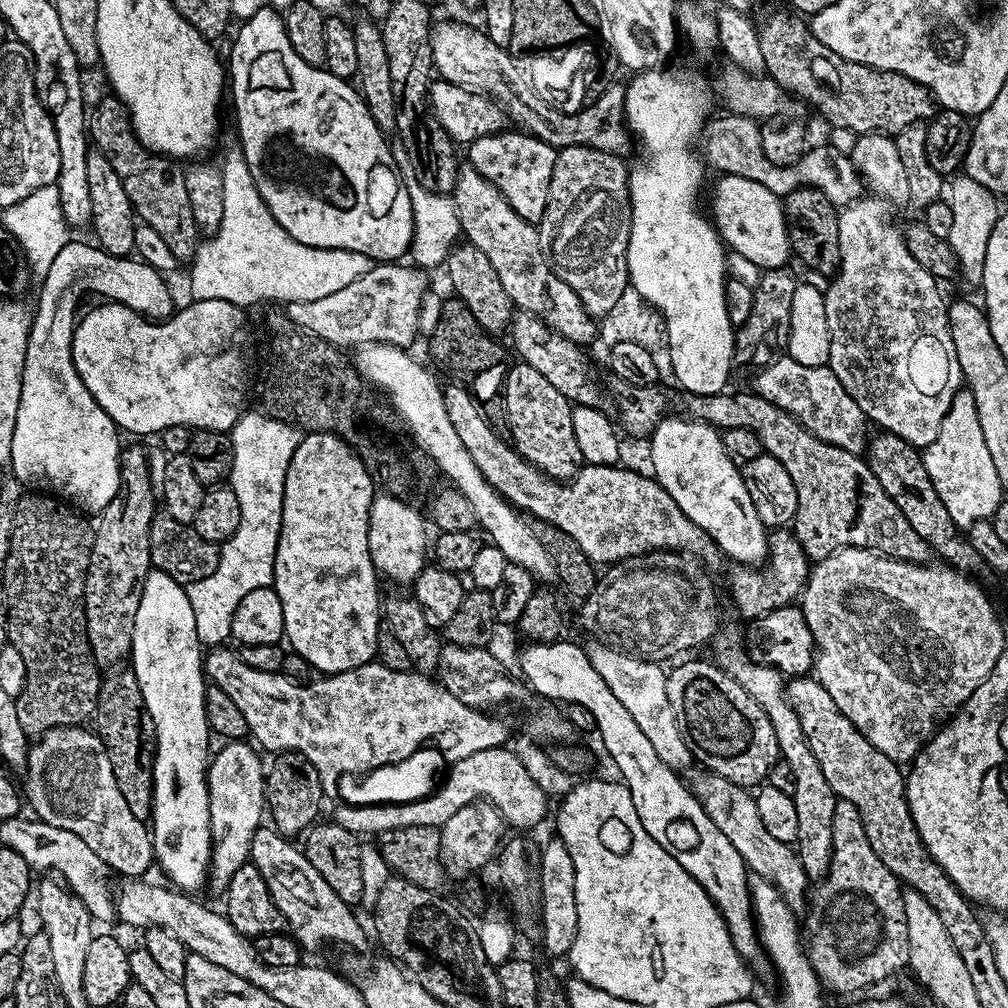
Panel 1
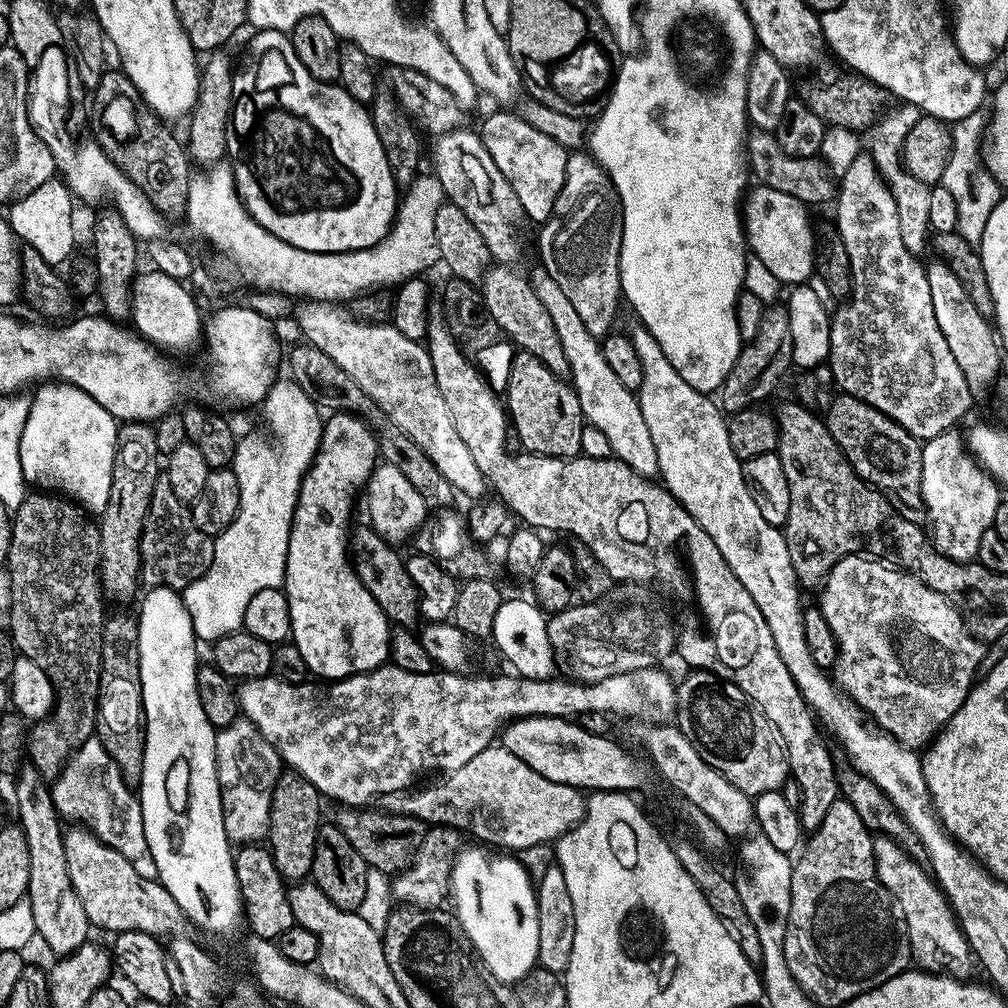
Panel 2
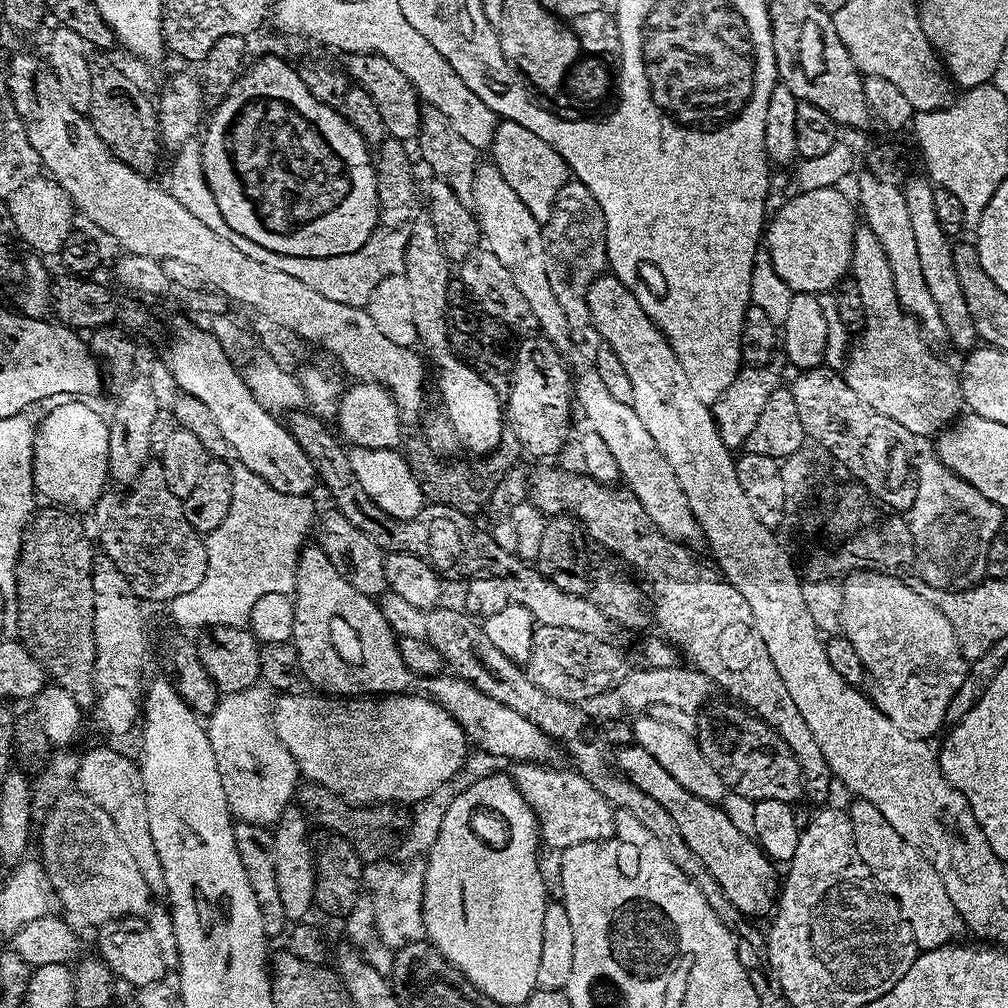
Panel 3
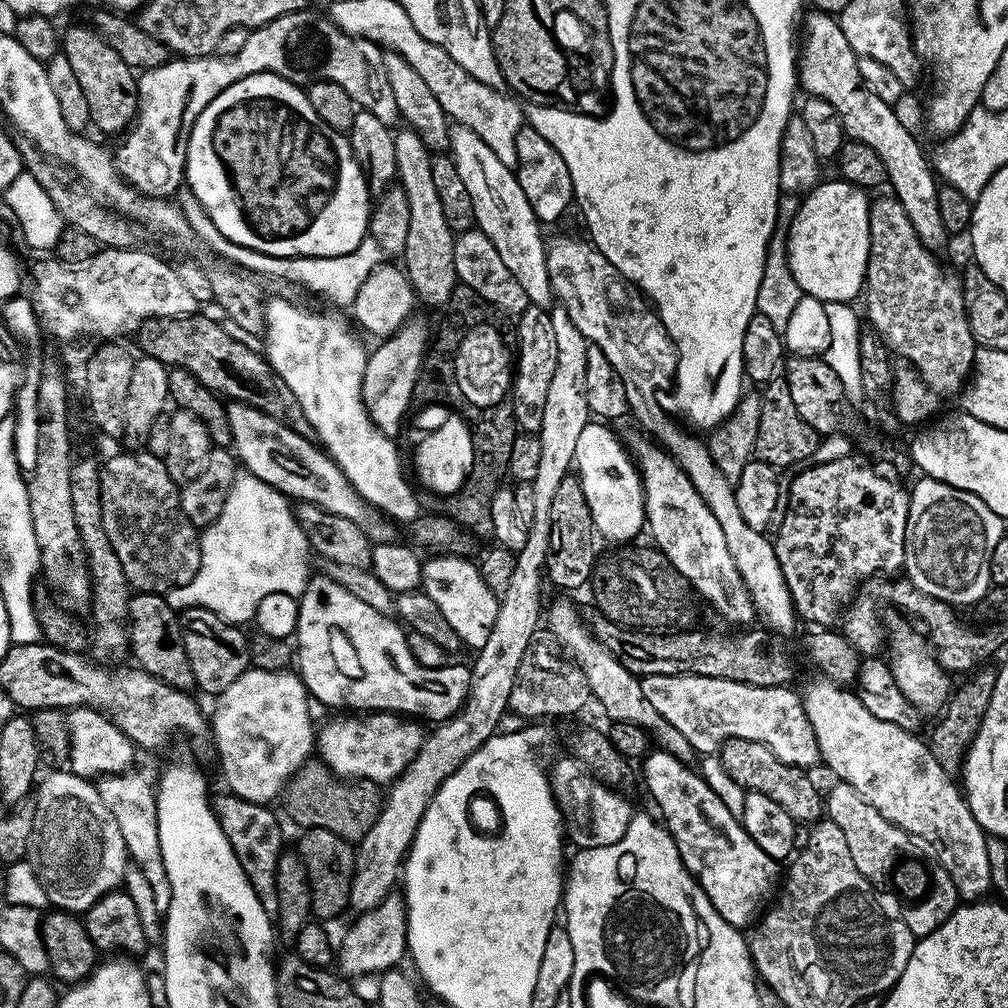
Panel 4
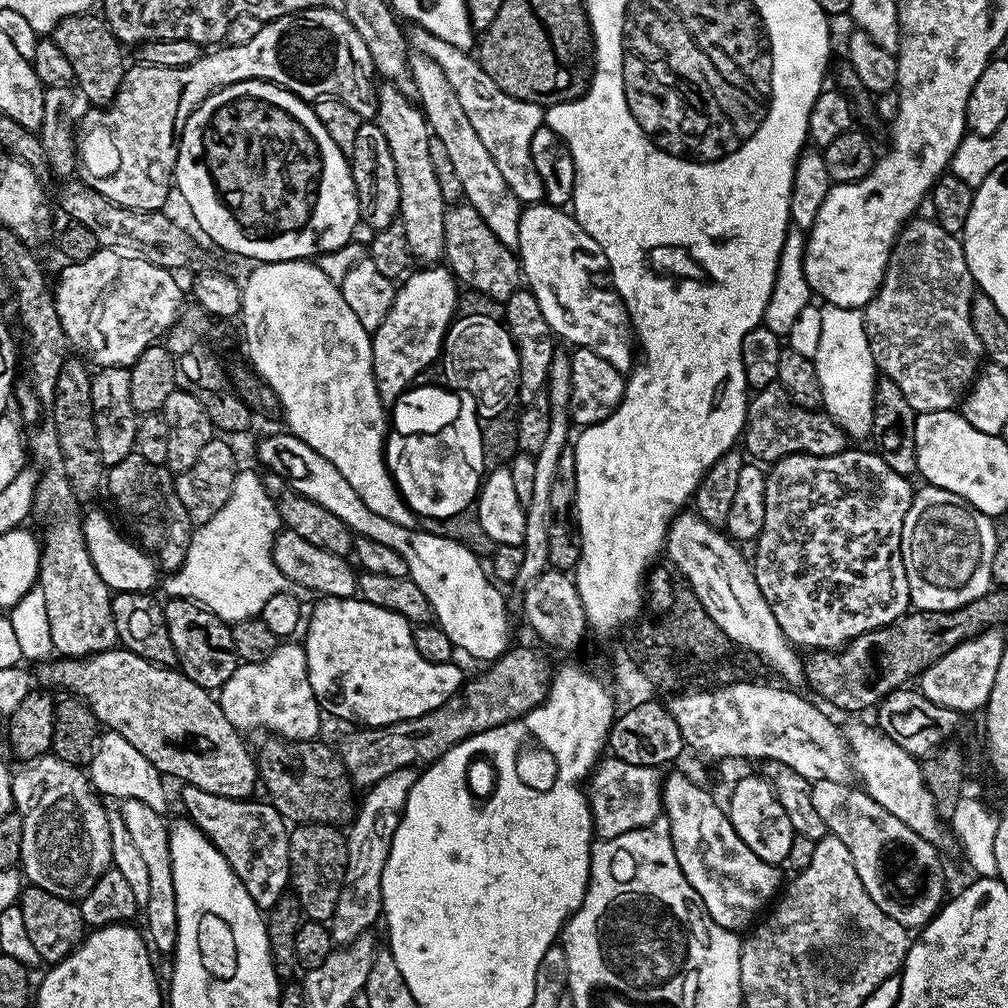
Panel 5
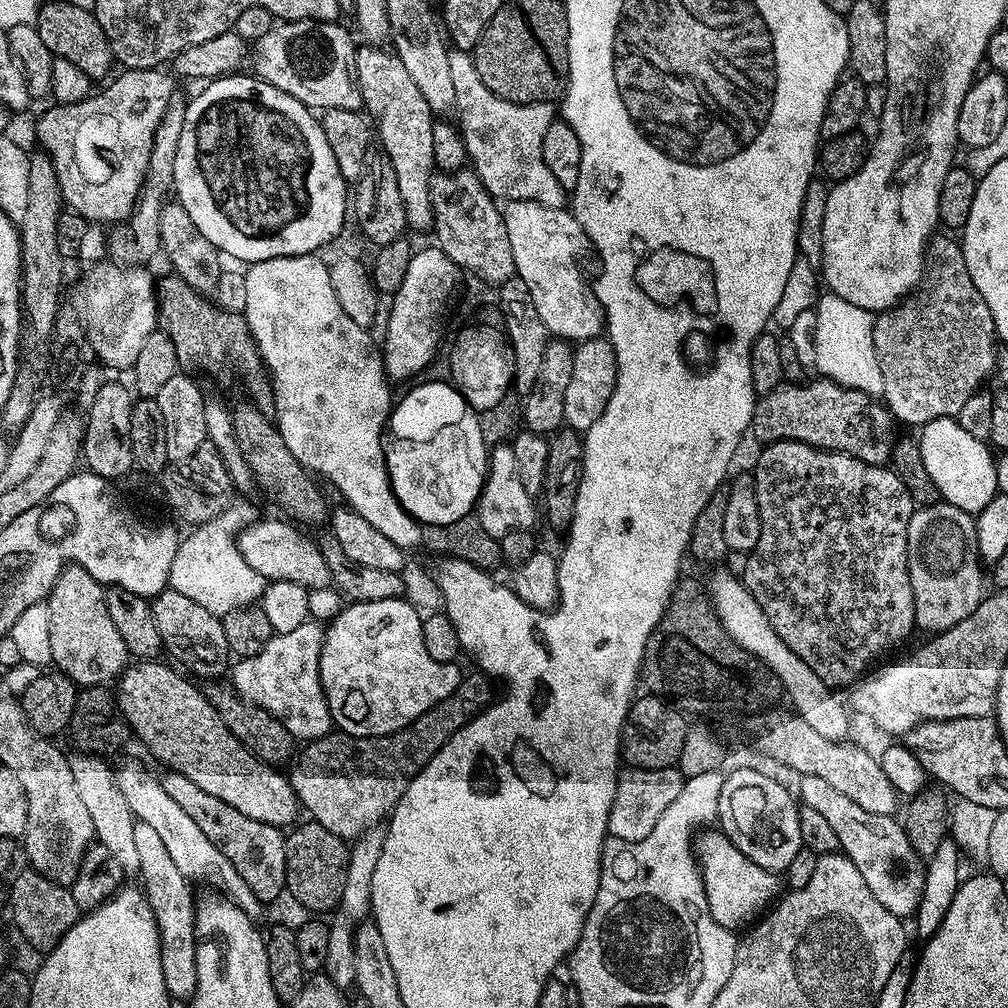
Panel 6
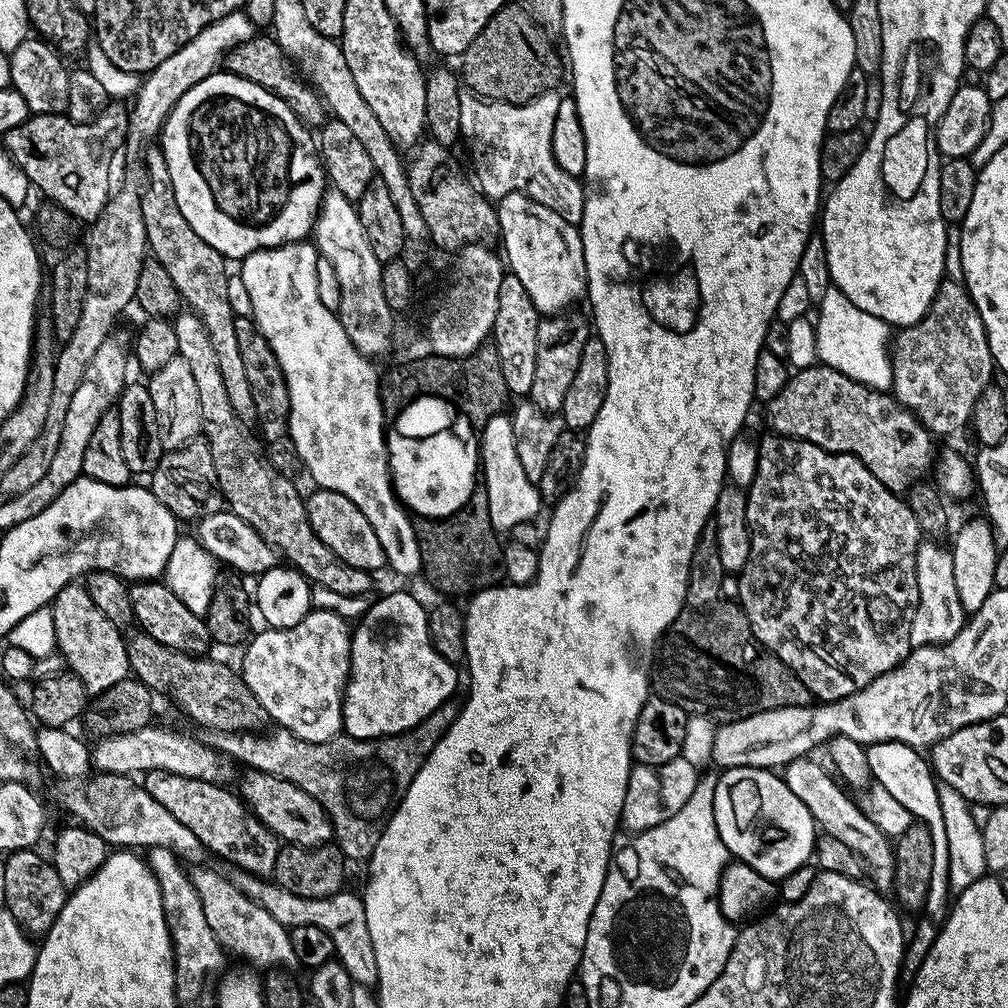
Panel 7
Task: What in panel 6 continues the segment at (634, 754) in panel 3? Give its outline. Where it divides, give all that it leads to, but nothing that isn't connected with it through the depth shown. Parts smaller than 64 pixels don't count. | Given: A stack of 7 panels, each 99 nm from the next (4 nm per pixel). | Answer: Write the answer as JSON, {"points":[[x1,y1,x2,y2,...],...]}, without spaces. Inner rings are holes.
{"points":[[712,830,701,831,695,837,694,855,696,863,700,865,700,877,706,890,710,914,714,922,718,922,718,926,729,930,737,930,736,928,740,927,743,929,751,925,777,899,781,891,780,884,776,881,779,880,777,873,766,870,758,866,758,862,746,858,746,854,742,854,742,850,738,850,738,846,734,846,734,842,730,842,724,832,708,831]]}

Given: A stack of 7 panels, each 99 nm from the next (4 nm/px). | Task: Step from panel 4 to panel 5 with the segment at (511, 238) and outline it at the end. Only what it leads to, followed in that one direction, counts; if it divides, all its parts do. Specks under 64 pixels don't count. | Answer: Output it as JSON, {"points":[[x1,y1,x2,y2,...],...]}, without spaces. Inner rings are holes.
{"points":[[419,54,411,57,412,77,416,83,418,103,424,109,424,117,432,135,437,136,446,145,449,157,454,161,454,170,458,170,458,182,462,182,463,199,478,210,482,222,494,230,498,242,507,248,515,249,518,245,518,222,522,205,520,199,506,186,506,178,498,171,494,158,490,158,490,150,486,150,482,138,474,131,470,118,466,118,466,110,462,110,462,102,458,102,458,94,454,94,454,86,446,79,446,74,438,62,429,56]]}

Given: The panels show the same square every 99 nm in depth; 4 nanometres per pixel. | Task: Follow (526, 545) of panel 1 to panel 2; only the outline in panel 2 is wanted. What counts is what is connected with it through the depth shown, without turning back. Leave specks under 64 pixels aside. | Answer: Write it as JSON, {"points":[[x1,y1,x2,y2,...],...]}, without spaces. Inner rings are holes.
{"points":[[304,302,300,308,300,332,305,341,322,351,323,354,328,354,334,362,342,368,350,376,354,378,355,382,358,382,358,386,362,388,401,427,401,430,409,436,410,439,415,442,418,447,421,448,429,456,430,462,437,467,437,470,446,481,449,482,450,486,459,493,460,496,476,496,472,498,480,498,485,495,486,492,486,481,482,470,478,470,478,466,474,462,474,457,471,456,470,450,466,450,466,445,462,443,462,438,458,434,458,430,454,430,454,421,450,419,450,410,446,406,446,402,442,399,442,393,439,392,438,386,434,382,434,370,430,366,430,354,428,353,427,347,421,341,411,340,406,338,406,334,402,334,397,328,392,327,391,323,388,322,365,322,363,320,355,319,347,311,344,312,343,307,337,306,332,302]]}

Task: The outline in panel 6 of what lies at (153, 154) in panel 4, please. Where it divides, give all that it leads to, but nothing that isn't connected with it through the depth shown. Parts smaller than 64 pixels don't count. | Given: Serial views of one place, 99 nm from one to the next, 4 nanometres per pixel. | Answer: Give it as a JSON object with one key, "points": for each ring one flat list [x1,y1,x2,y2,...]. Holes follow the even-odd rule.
{"points":[[285,20,277,23,266,38,255,41,255,75,298,98,298,102,307,108,361,111,364,100,360,97,360,87,356,85,358,44,352,41,353,33,348,33,342,25,330,20],[129,68,121,73,113,84,105,83,101,92,99,89,87,100,51,105,52,108,39,118,36,126,40,146,48,153,55,168,65,205,94,224,120,224,131,216,140,198,156,127,162,122,164,111,174,97,173,77,163,76,160,68]]}

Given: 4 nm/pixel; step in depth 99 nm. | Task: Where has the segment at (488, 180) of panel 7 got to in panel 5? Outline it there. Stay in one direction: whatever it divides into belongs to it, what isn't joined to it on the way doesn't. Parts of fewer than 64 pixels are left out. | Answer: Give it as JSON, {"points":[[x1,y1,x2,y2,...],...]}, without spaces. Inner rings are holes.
{"points":[[417,27,415,31,410,36,411,47,419,55,429,56,438,62,438,66,442,66,450,86,454,86,454,94,458,94,458,102,462,102,462,110,466,110,466,118,470,118,478,138,482,138,486,150,490,150,490,158,494,158,502,178,506,178,506,186,514,190,521,205,541,203,544,200,544,187,534,167,530,142,534,139,534,130,544,124,545,109,539,104,506,95,496,85,494,78,490,78,490,74,480,68,479,59,471,51,450,46,450,42,442,42,442,38,430,34,424,28]]}

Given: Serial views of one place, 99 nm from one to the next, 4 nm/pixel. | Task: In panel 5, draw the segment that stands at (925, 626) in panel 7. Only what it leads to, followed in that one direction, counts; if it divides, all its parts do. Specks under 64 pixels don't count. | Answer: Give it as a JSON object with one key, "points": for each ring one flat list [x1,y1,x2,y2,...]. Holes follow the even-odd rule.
{"points":[[931,486,917,487,915,489,912,505,906,514,906,522,902,522,902,546,900,553,904,559,906,566,906,578,910,586,910,604,913,609,921,612,945,612,946,610,954,610,966,606,970,602,974,602,974,598,982,598,982,594,986,594,992,587,992,563,994,562,994,550,998,543,998,535,996,536,996,528,993,517,982,514,974,506,965,504,963,500,957,498,954,494,950,494,950,490,942,490,941,488,933,488]]}

